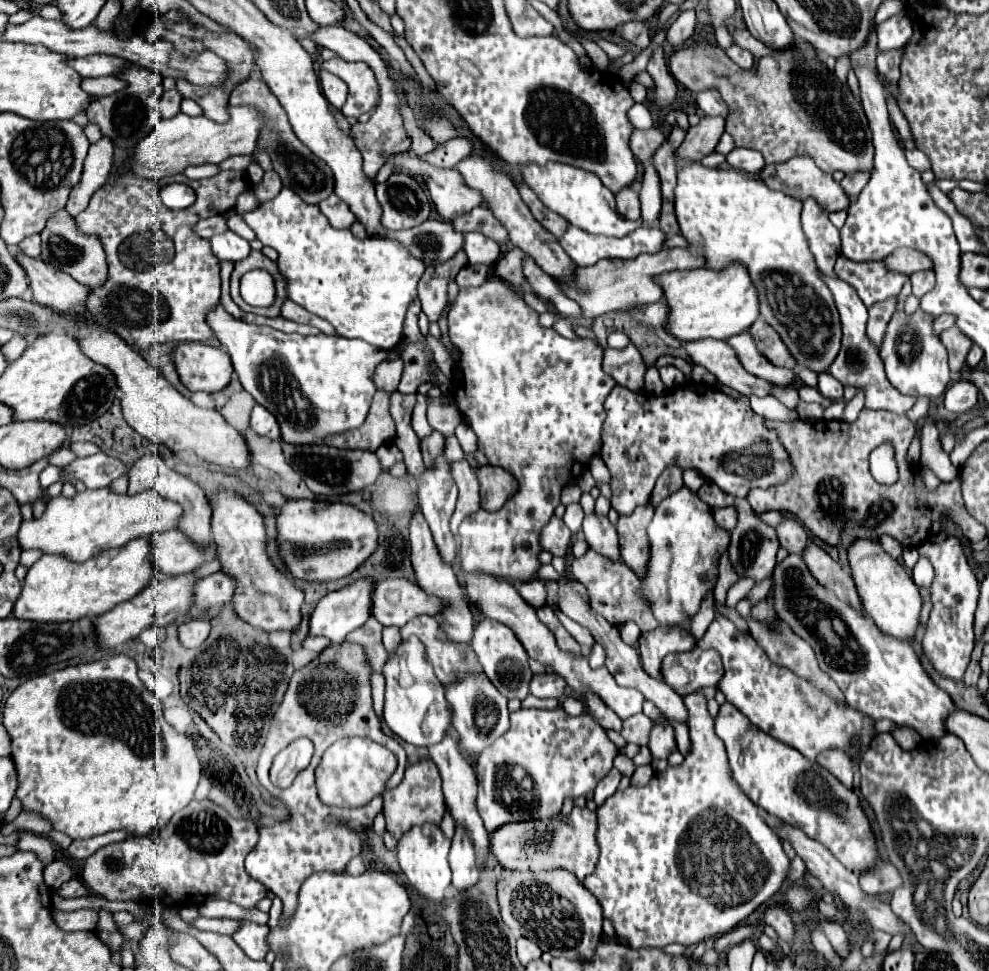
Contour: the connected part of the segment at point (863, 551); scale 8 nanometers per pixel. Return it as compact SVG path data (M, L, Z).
M857 538L853 546L847 548L847 560L867 616L873 618L873 622L883 634L905 642L913 640L919 628L919 612L923 604L913 578L903 570L903 566L895 558L891 558L881 548L881 542L877 538Z

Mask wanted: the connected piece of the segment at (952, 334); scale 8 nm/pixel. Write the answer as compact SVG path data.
M957 326L949 328L949 330L943 330L941 332L941 342L945 344L945 348L949 350L949 368L951 372L959 372L973 342L971 338L967 338Z

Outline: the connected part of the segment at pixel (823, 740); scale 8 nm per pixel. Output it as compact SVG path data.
M717 614L717 618L711 622L709 630L703 634L697 646L703 650L713 648L721 654L725 674L717 688L725 694L727 702L733 704L741 714L745 714L757 728L761 728L775 740L799 750L805 758L815 760L815 756L827 748L841 748L851 756L849 740L853 736L861 738L863 752L865 746L869 746L869 742L873 740L873 718L849 708L849 704L837 706L837 702L829 702L829 698L825 698L821 690L809 686L809 682L797 678L791 670L773 666L755 638L741 634L735 624L721 614Z

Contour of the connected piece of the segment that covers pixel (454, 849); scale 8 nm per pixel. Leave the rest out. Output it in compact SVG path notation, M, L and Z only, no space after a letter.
M459 824L455 826L455 836L449 852L449 864L452 871L452 886L457 892L463 892L473 886L479 878L479 870L475 864L475 850L467 830Z

